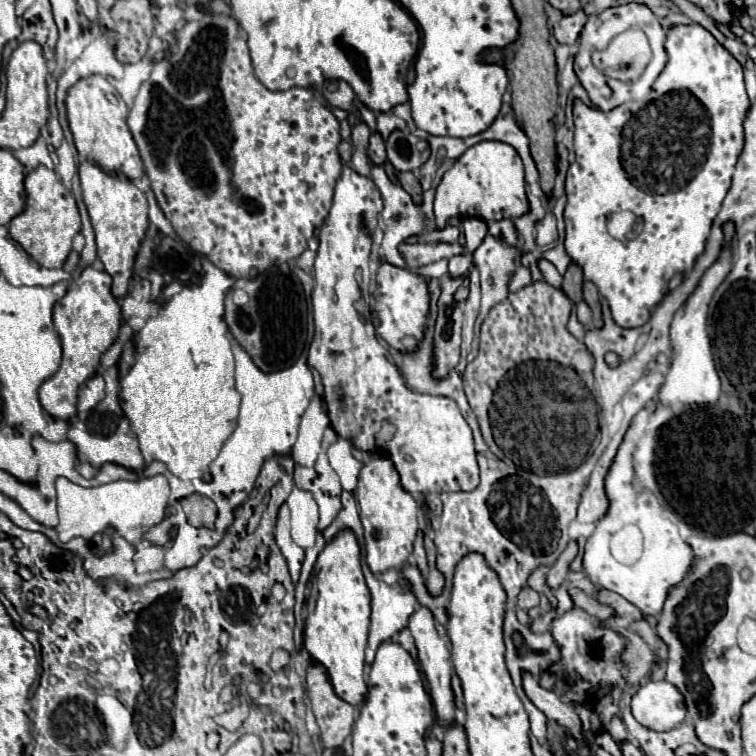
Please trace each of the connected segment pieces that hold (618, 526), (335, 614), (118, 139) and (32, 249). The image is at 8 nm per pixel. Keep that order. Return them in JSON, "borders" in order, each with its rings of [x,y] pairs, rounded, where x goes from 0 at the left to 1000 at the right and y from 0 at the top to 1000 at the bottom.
{"borders":[[[[849,541],[836,554],[836,562],[828,570],[828,575],[823,581],[823,589],[817,591],[817,599],[815,599],[815,604],[812,604],[804,626],[802,626],[799,647],[802,647],[802,655],[804,655],[804,676],[791,689],[786,705],[775,713],[770,745],[772,745],[775,761],[780,763],[780,769],[786,774],[794,774],[796,779],[804,779],[804,782],[812,782],[812,784],[823,787],[828,795],[833,795],[839,803],[844,803],[849,808],[849,813],[862,813],[865,816],[865,813],[876,811],[876,803],[884,792],[886,779],[897,776],[905,769],[905,763],[913,761],[918,731],[915,731],[915,724],[897,708],[897,697],[876,681],[876,673],[865,663],[865,655],[857,647],[849,647],[844,634],[841,634],[839,597],[841,597],[844,581],[852,575],[854,560],[857,560],[857,544]]],[[[450,702],[421,734],[410,795],[407,795],[407,819],[402,832],[402,856],[410,872],[431,885],[442,917],[463,930],[476,935],[484,925],[481,903],[481,858],[487,848],[489,827],[489,782],[484,776],[479,753],[476,753],[476,724],[466,702]]],[[[122,99],[95,112],[87,128],[87,144],[106,208],[122,213],[146,231],[167,231],[177,242],[190,234],[190,218],[183,205],[183,194],[167,165],[169,142],[156,120],[138,102]]],[[[53,218],[40,231],[34,231],[34,274],[32,279],[16,290],[11,306],[19,319],[29,324],[29,329],[45,340],[53,351],[63,356],[79,356],[95,332],[95,316],[106,308],[106,282],[101,276],[101,266],[93,253],[85,250],[79,234]]]]}

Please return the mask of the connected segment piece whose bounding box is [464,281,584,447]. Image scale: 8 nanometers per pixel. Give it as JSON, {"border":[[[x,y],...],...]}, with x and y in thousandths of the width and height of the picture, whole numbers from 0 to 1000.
{"border":[[[709,372],[683,388],[675,388],[664,401],[648,409],[646,419],[638,427],[635,464],[630,475],[616,483],[614,491],[614,517],[624,544],[632,552],[632,562],[646,591],[648,589],[653,591],[653,581],[646,570],[648,567],[646,538],[651,533],[651,520],[659,512],[659,504],[667,504],[669,491],[698,475],[706,478],[730,475],[743,483],[757,483],[757,470],[765,462],[772,462],[772,456],[749,438],[751,417],[754,396],[746,390],[746,385],[733,382],[722,372]]]}

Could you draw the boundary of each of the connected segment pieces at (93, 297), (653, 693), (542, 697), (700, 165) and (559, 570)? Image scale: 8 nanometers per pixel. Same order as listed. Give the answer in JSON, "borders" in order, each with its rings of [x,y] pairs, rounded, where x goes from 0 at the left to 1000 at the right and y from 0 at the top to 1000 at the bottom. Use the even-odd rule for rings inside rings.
{"borders":[[[[114,353],[108,364],[93,374],[90,388],[71,403],[71,430],[82,448],[82,483],[66,501],[53,509],[50,517],[53,536],[71,554],[95,557],[101,552],[101,528],[106,509],[127,493],[132,472],[156,446],[161,417],[146,380],[148,366],[143,361]]],[[[857,901],[836,922],[836,946],[847,959],[865,967],[892,964],[907,946],[905,922],[884,901]]],[[[690,888],[690,909],[698,919],[698,925],[725,948],[725,951],[733,951],[738,954],[743,962],[749,962],[767,983],[772,980],[772,972],[770,972],[770,964],[767,964],[767,951],[762,948],[762,943],[757,943],[757,935],[754,933],[746,933],[741,927],[741,922],[733,917],[733,914],[725,914],[720,911],[712,898],[698,890],[698,888]]],[[[899,33],[894,38],[884,41],[881,49],[881,65],[884,65],[884,86],[878,89],[878,94],[870,99],[868,110],[862,112],[862,120],[844,134],[833,134],[825,136],[804,149],[794,147],[794,144],[780,144],[775,142],[770,134],[759,134],[759,165],[762,165],[762,176],[759,176],[759,202],[762,202],[762,213],[753,220],[749,231],[749,276],[746,276],[746,292],[749,292],[749,335],[770,353],[772,358],[772,369],[783,372],[794,390],[802,393],[810,422],[817,433],[823,435],[841,435],[849,433],[852,427],[857,427],[862,409],[889,385],[894,382],[902,372],[905,372],[905,361],[910,361],[915,356],[915,351],[921,348],[921,343],[931,335],[931,324],[934,316],[939,311],[939,300],[944,287],[950,284],[955,266],[966,250],[966,237],[971,229],[971,218],[976,213],[981,189],[984,189],[983,163],[984,155],[992,143],[992,131],[987,126],[984,118],[984,99],[981,99],[981,89],[979,83],[926,33]],[[804,279],[841,279],[841,284],[849,287],[852,292],[852,303],[849,308],[836,316],[836,319],[815,319],[802,308],[802,282]]],[[[754,716],[751,724],[746,726],[746,731],[738,737],[738,742],[728,750],[728,755],[725,755],[725,761],[722,761],[722,774],[725,774],[728,779],[735,779],[735,776],[743,774],[743,769],[746,769],[746,763],[749,763],[749,758],[751,758],[751,747],[754,747],[757,739],[762,737],[762,731],[765,731],[762,716]]]]}

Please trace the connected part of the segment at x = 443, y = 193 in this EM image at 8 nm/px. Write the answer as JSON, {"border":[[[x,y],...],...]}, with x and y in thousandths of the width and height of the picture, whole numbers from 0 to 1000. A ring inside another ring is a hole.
{"border":[[[635,187],[603,210],[577,250],[577,300],[587,300],[595,287],[635,287],[640,292],[680,290],[698,279],[693,218],[683,197],[661,187]]]}

